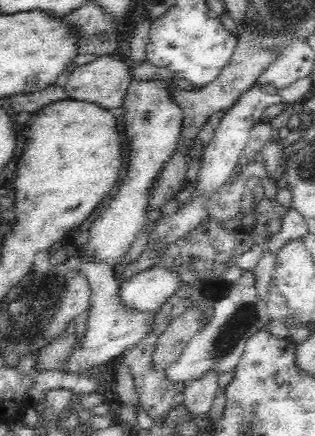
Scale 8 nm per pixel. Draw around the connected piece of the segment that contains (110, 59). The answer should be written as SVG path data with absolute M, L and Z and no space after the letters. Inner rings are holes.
M113 55L102 56L73 69L64 90L69 99L110 110L123 105L132 79L130 67Z

